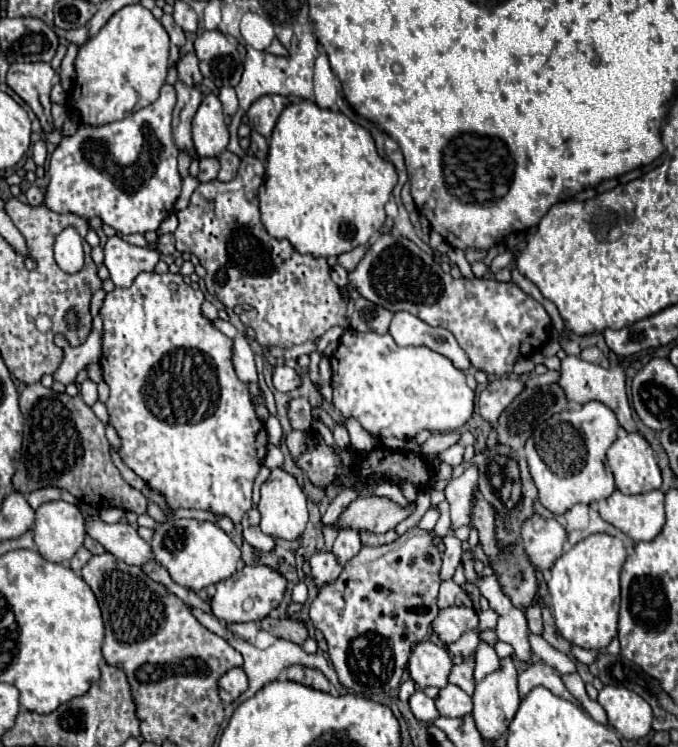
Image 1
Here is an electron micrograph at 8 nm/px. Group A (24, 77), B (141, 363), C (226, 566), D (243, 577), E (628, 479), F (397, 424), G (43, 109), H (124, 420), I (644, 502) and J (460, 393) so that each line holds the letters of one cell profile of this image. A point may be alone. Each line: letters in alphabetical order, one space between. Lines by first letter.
A G
B H
C
D
E
F J
I

